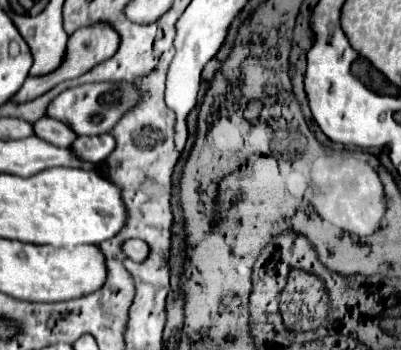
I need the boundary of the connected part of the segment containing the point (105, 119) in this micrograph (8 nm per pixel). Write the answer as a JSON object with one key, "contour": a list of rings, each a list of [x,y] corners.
{"contour":[[[130,82],[82,84],[82,86],[68,88],[58,98],[54,98],[54,102],[48,106],[48,116],[72,126],[72,130],[80,136],[106,134],[116,126],[116,122],[126,114],[126,110],[136,108],[140,100],[142,100],[140,88],[136,88],[136,84],[130,84]]]}

